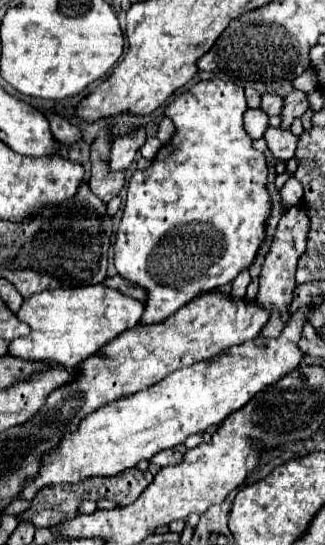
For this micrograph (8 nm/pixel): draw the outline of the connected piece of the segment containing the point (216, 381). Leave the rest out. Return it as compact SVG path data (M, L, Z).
M307 309L297 311L291 315L277 339L263 339L259 335L223 351L215 361L209 359L183 367L135 395L99 407L99 411L93 411L79 423L79 431L71 431L55 451L47 451L47 455L43 455L39 473L25 479L19 499L33 501L43 487L73 485L89 477L113 477L135 467L141 459L149 461L157 451L183 443L193 433L223 423L227 415L239 411L239 407L243 407L255 393L277 383L277 379L299 365L303 353L299 351L297 341L305 321Z

